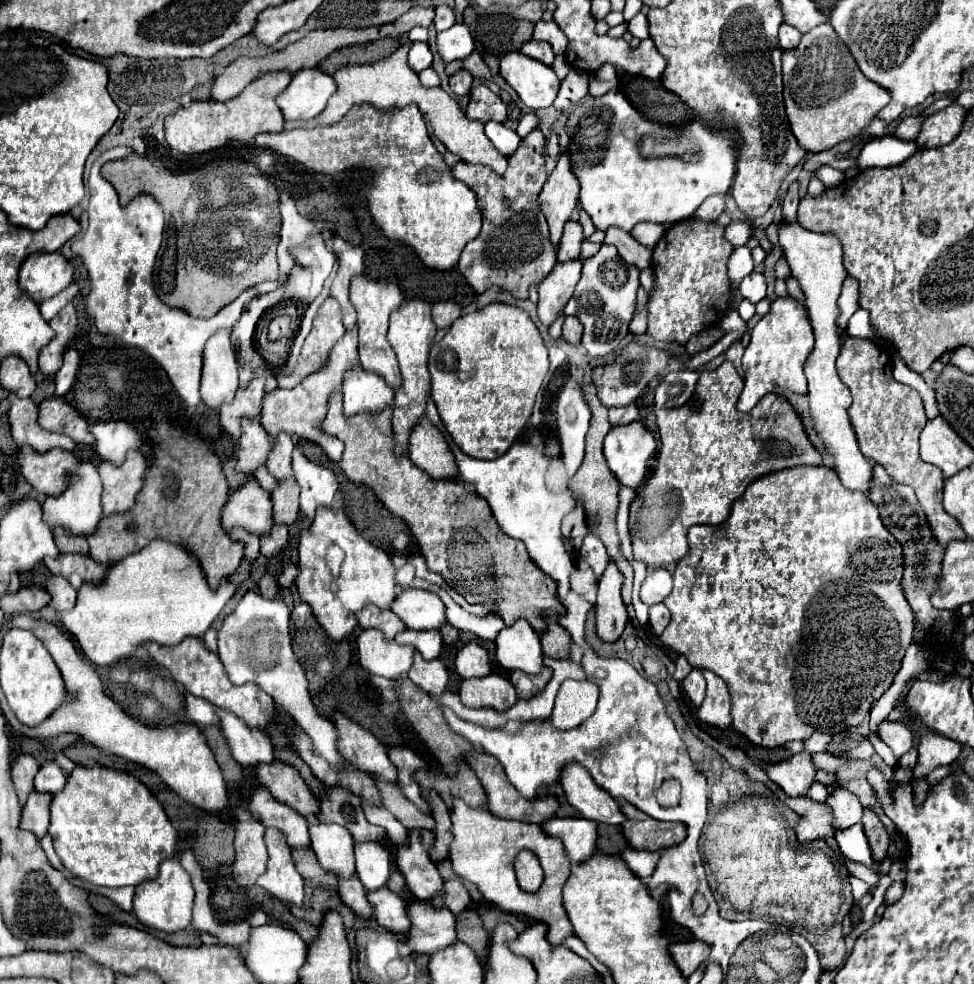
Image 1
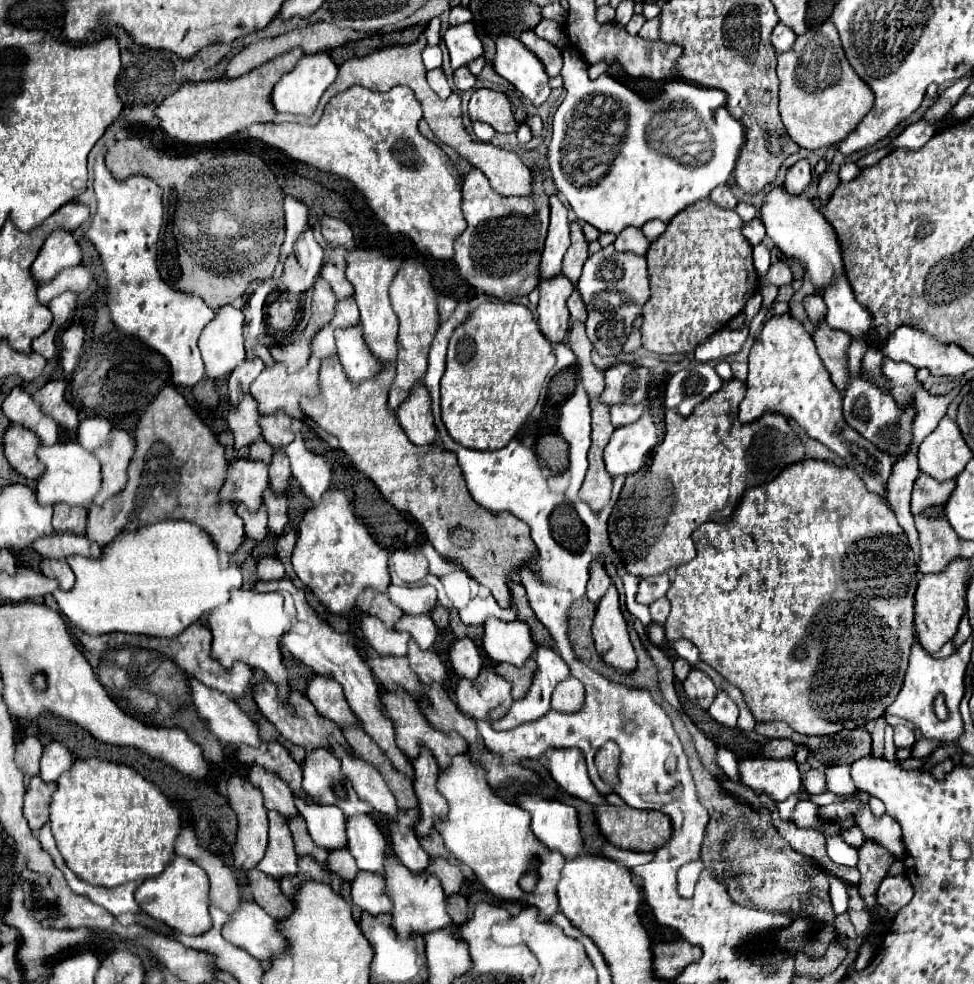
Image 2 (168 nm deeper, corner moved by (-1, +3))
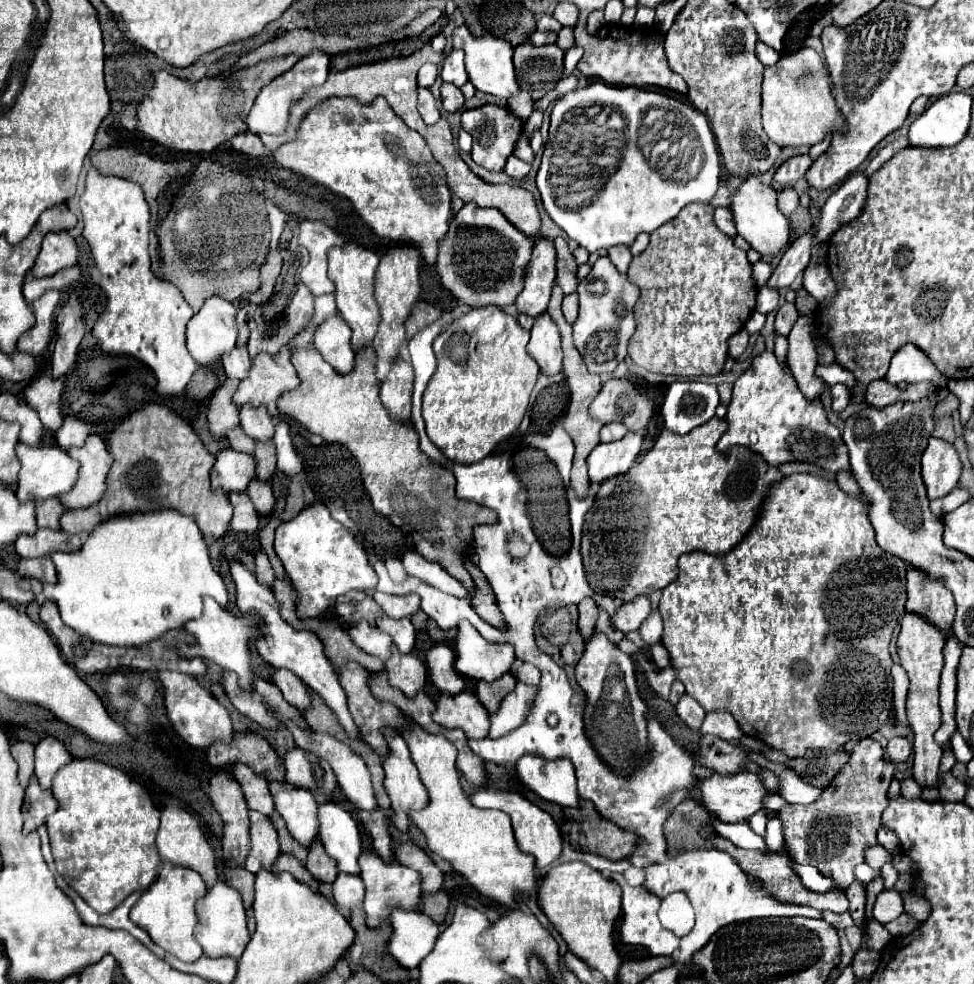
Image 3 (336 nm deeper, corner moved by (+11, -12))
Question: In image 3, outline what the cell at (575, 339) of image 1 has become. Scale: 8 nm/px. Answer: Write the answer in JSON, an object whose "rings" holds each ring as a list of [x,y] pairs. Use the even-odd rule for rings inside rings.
{"rings":[[[577,293],[563,297],[563,315],[569,323],[575,323],[575,319],[577,319]]]}

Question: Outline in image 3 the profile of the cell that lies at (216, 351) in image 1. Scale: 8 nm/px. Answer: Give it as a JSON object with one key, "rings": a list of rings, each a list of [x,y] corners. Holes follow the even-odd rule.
{"rings":[[[211,297],[205,301],[199,313],[193,315],[187,327],[187,351],[201,367],[211,367],[217,363],[223,355],[227,355],[237,341],[237,321],[235,321],[235,307],[219,297]]]}

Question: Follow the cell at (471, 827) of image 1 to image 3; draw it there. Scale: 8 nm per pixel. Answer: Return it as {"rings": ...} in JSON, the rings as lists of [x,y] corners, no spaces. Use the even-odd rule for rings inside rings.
{"rings":[[[417,723],[405,729],[403,739],[409,745],[413,763],[419,769],[421,783],[429,793],[429,805],[423,811],[409,811],[409,819],[423,831],[429,849],[451,863],[483,897],[509,909],[519,907],[521,895],[531,895],[539,887],[533,855],[525,855],[513,837],[509,815],[495,809],[479,809],[463,793],[459,771],[455,767],[457,749],[441,735],[423,731]]]}

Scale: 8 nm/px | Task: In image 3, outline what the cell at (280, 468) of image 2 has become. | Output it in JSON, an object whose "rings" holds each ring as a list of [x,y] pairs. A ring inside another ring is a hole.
{"rings":[[[273,441],[269,443],[257,443],[255,445],[255,463],[257,463],[257,479],[259,481],[271,481],[275,473],[275,447]]]}

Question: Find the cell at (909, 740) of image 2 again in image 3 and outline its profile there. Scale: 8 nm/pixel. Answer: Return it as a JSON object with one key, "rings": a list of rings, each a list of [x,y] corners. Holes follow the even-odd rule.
{"rings":[[[893,737],[893,739],[889,739],[885,751],[887,751],[887,759],[897,765],[897,763],[903,763],[909,757],[911,749],[913,747],[905,737]]]}

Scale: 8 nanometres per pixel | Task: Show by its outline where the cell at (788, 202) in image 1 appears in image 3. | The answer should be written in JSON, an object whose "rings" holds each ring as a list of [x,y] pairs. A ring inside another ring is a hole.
{"rings":[[[797,155],[797,157],[785,161],[785,163],[775,171],[775,177],[773,177],[775,187],[781,187],[781,189],[793,187],[793,185],[807,173],[807,169],[811,167],[811,163],[813,163],[813,161],[809,159],[809,155]]]}

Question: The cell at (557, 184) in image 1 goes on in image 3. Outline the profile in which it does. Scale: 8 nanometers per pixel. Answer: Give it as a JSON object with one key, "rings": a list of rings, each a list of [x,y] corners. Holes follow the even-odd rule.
{"rings":[[[539,237],[531,261],[527,263],[525,271],[525,289],[517,297],[515,305],[521,313],[537,317],[545,313],[557,271],[557,255],[553,241],[549,237]]]}

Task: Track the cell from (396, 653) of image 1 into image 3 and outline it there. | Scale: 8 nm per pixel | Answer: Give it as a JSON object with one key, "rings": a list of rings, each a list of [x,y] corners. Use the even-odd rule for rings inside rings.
{"rings":[[[353,623],[349,629],[349,637],[353,639],[355,645],[359,645],[369,655],[375,655],[383,661],[391,657],[393,639],[377,631],[377,627],[371,627],[369,623]]]}

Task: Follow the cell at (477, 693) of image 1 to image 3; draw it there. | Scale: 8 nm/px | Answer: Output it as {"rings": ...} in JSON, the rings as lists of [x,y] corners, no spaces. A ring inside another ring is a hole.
{"rings":[[[463,691],[461,695],[441,695],[433,721],[453,729],[461,727],[467,739],[485,739],[489,735],[489,711],[477,699],[477,695]]]}

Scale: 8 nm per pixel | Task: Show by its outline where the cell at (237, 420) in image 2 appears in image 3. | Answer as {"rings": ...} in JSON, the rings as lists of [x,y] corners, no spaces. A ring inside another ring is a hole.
{"rings":[[[225,381],[211,397],[207,421],[209,421],[209,431],[215,439],[227,437],[227,433],[239,425],[239,409],[231,401],[235,389],[237,385],[233,381]]]}

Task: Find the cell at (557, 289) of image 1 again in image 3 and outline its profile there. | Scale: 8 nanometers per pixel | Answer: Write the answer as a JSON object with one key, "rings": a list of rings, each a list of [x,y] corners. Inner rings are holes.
{"rings":[[[541,313],[535,319],[527,353],[537,361],[543,375],[555,375],[561,371],[561,361],[563,361],[561,337],[549,313]]]}

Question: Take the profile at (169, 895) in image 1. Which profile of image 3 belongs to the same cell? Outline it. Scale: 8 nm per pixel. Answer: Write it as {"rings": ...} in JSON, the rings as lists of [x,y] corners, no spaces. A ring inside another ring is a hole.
{"rings":[[[165,863],[157,881],[143,891],[135,907],[131,909],[131,921],[147,931],[151,939],[163,947],[167,953],[179,957],[181,961],[197,961],[203,955],[201,945],[195,941],[195,925],[197,925],[197,901],[205,895],[205,883],[201,877],[195,875],[193,869],[173,867]]]}

